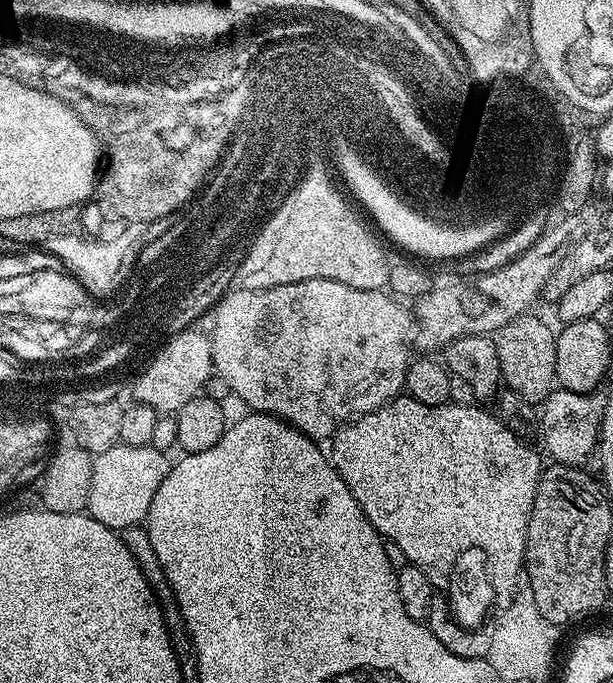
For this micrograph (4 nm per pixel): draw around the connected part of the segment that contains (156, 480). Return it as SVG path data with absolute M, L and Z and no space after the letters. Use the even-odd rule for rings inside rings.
M115 444L110 450L97 452L92 462L92 473L90 474L90 498L88 499L87 515L92 516L102 526L123 530L134 526L143 525L148 519L150 502L154 502L154 493L158 486L162 486L162 478L166 478L170 467L167 460L156 446L130 446L129 444Z

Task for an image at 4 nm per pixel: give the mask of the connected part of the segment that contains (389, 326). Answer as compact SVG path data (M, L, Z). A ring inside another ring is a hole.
M310 278L302 282L290 282L282 286L270 286L262 290L233 287L211 309L212 332L212 366L215 375L220 376L226 382L229 393L237 396L253 412L264 412L267 416L277 416L288 424L293 424L299 432L311 436L317 442L327 441L336 435L337 428L348 423L357 416L365 416L366 413L380 408L390 400L396 399L405 391L404 379L408 373L410 355L408 356L408 339L414 336L414 312L407 303L401 302L396 296L381 290L358 290L354 286L346 286L342 282L334 282L326 278Z

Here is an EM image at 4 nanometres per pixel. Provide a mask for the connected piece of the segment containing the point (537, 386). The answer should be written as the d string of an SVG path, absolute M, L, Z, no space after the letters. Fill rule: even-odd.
M525 314L506 322L494 334L500 375L503 383L514 393L531 402L543 402L557 387L556 332L544 320Z

